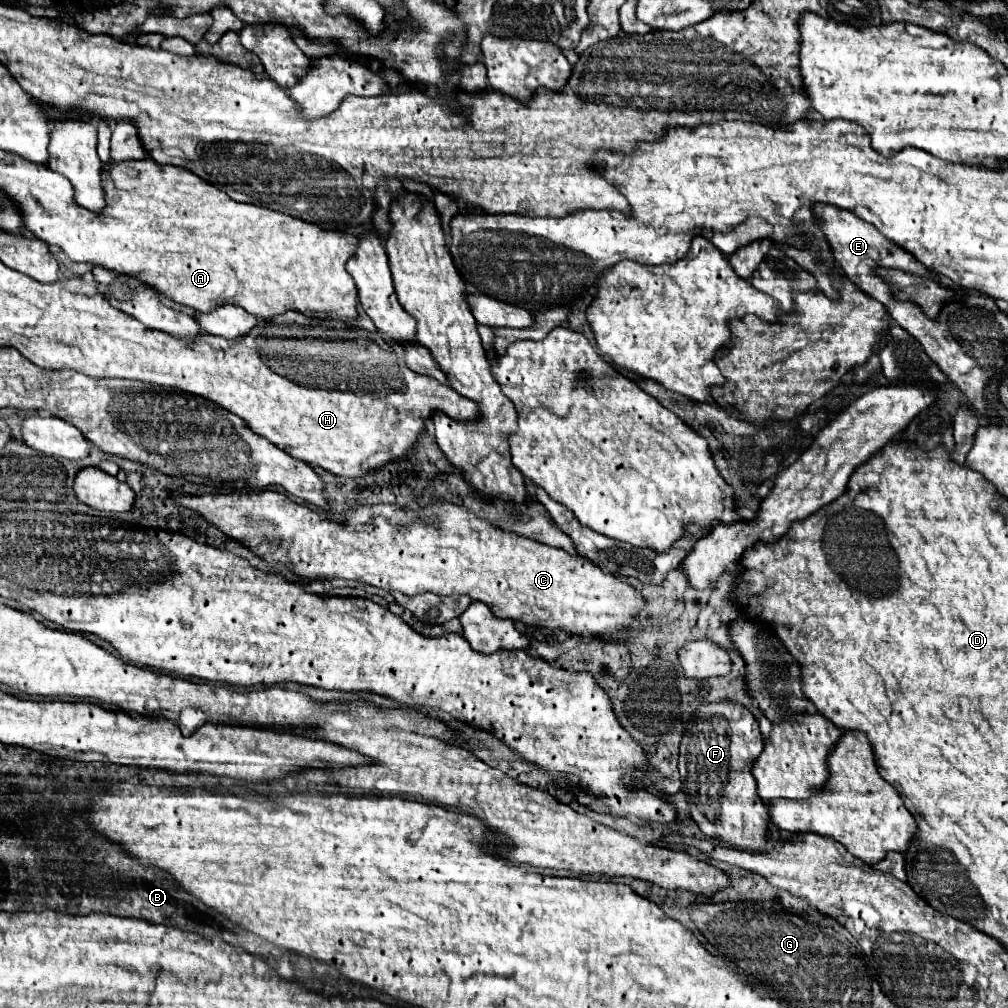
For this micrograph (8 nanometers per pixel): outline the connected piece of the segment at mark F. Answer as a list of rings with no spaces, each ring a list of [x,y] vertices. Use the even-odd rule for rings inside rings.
[[[734,701],[708,703],[692,715],[680,743],[682,793],[690,803],[690,815],[708,837],[720,837],[730,847],[762,851],[768,843],[770,815],[756,795],[752,765],[762,753],[764,743],[756,719],[748,709]]]

